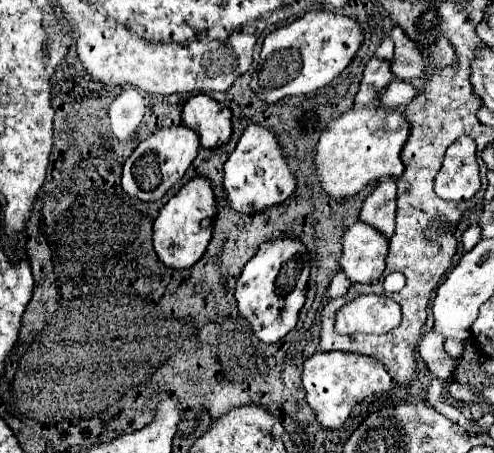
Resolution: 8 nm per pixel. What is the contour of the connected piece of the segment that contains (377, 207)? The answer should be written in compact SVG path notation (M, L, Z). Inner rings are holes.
M386 178L364 200L360 220L378 228L386 238L390 238L394 234L394 214L396 214L396 182L392 178Z

